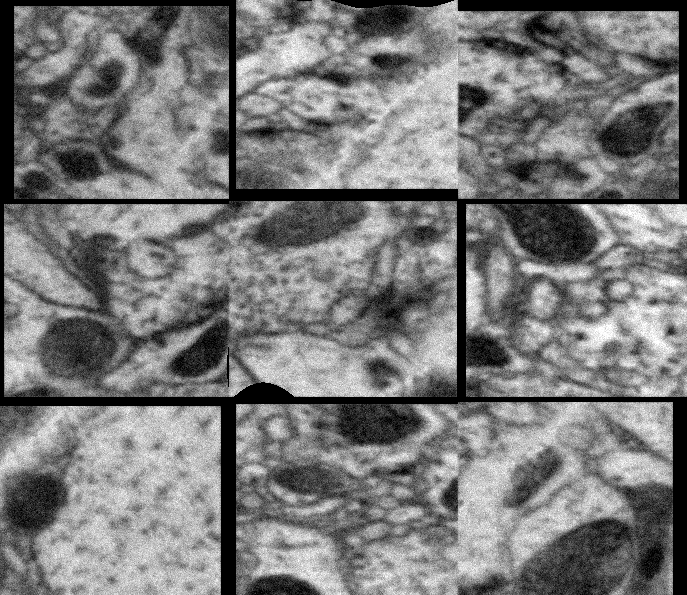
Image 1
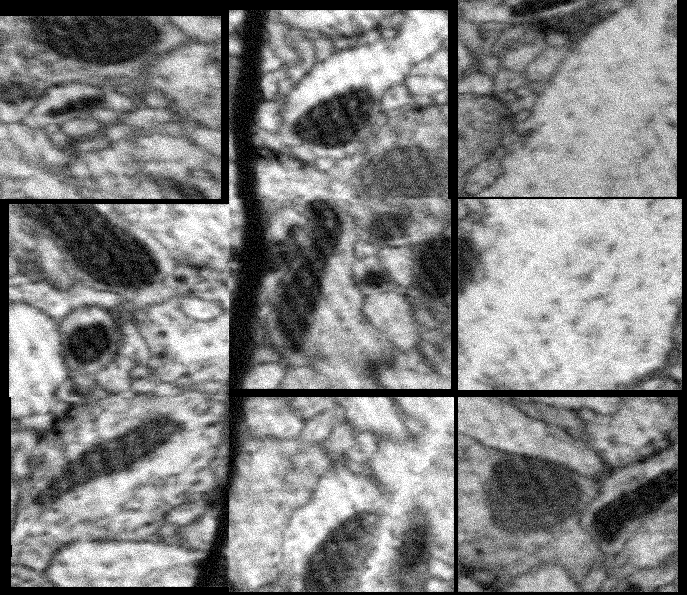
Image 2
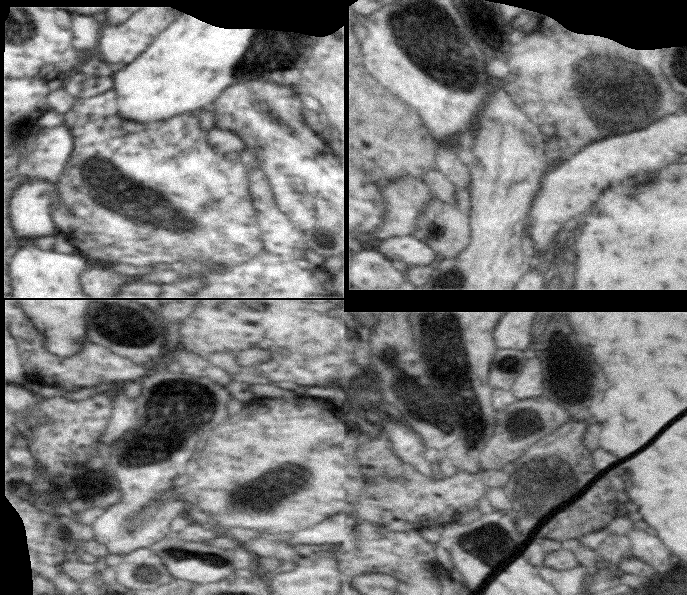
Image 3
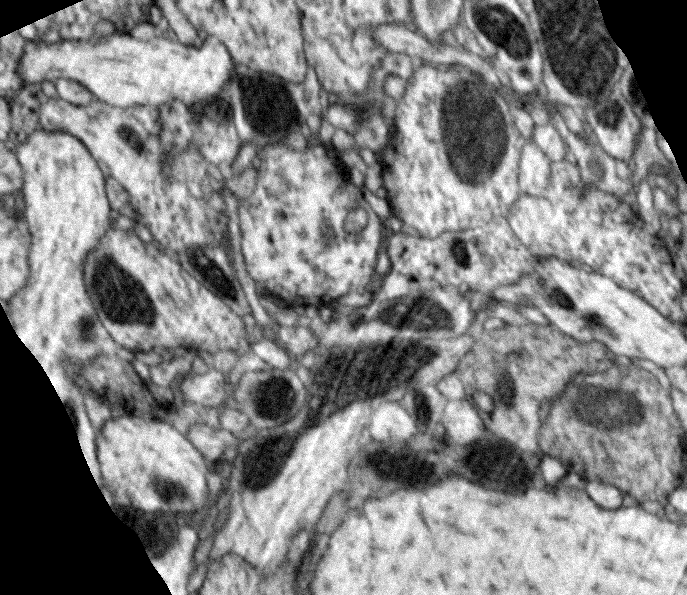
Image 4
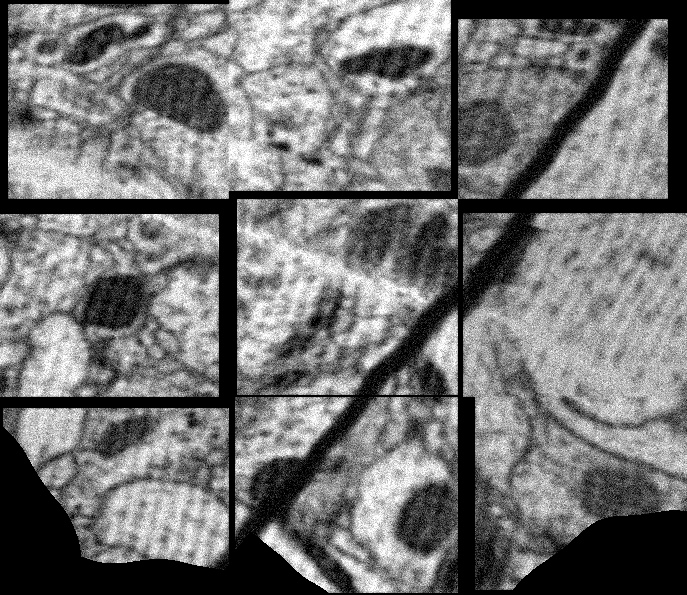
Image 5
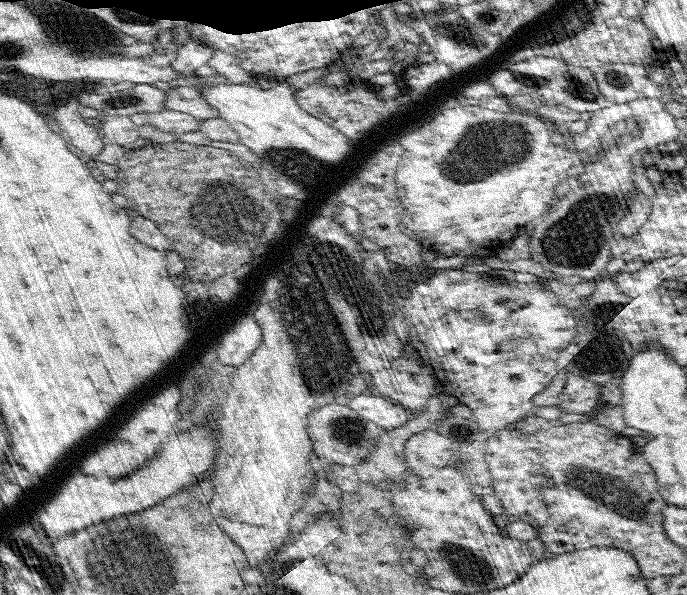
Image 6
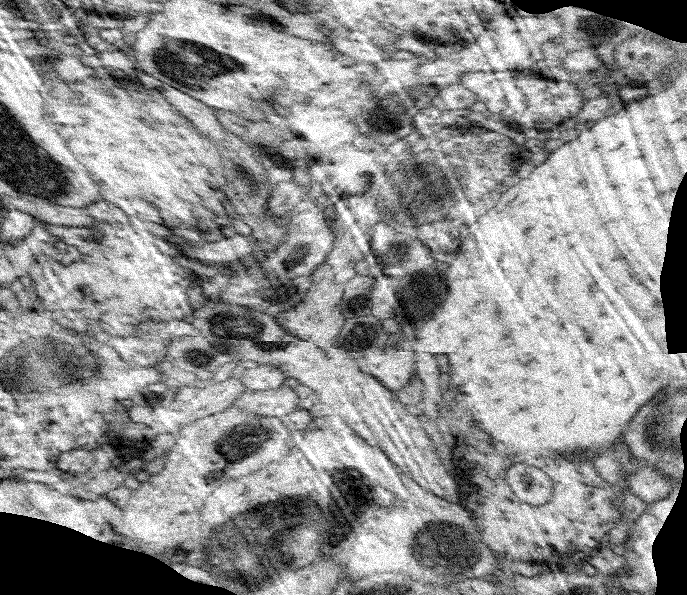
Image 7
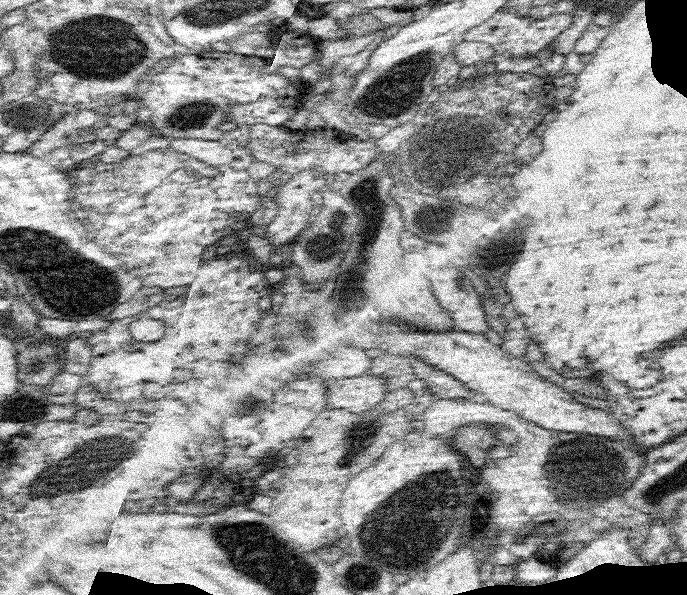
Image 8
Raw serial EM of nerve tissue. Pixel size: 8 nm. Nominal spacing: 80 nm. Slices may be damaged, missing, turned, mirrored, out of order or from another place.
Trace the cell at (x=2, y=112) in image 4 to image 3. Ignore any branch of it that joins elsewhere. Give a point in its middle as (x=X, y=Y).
(x=86, y=30)

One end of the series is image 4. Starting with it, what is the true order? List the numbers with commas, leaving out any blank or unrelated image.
4, 5, 6, 3, 2, 8, 1, 7

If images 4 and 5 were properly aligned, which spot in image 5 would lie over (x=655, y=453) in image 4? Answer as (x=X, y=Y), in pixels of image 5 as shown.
(x=550, y=95)

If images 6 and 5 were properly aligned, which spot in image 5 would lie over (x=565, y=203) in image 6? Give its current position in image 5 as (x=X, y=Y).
(x=148, y=166)

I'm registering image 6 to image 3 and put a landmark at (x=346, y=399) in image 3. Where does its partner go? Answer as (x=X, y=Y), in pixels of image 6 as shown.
(x=412, y=270)

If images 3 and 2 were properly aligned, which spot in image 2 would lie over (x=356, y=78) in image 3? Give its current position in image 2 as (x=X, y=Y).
(x=270, y=533)

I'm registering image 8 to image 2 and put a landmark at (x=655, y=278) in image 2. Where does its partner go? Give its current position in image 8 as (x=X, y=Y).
(x=685, y=248)

